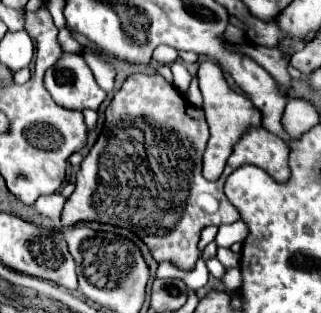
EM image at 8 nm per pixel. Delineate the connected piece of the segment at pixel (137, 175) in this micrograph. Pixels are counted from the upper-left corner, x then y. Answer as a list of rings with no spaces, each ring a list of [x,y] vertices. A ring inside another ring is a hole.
[[[160,74],[130,76],[124,82],[124,86],[116,92],[112,104],[106,110],[104,132],[100,134],[98,142],[92,146],[90,154],[82,162],[82,168],[80,168],[82,176],[76,176],[76,190],[64,206],[60,226],[72,226],[82,220],[98,220],[104,224],[122,226],[132,232],[138,232],[138,236],[148,244],[152,256],[158,262],[170,260],[176,266],[180,266],[182,270],[192,270],[198,260],[198,254],[200,254],[198,240],[200,240],[202,228],[212,226],[212,224],[214,226],[232,224],[240,218],[236,208],[228,202],[228,198],[222,192],[226,178],[236,168],[240,168],[244,164],[252,164],[252,166],[266,170],[276,182],[286,182],[286,178],[290,178],[288,146],[284,144],[284,140],[266,132],[262,126],[246,130],[246,134],[240,138],[240,144],[234,146],[234,150],[228,158],[228,168],[216,182],[206,182],[202,176],[202,154],[206,150],[206,142],[208,142],[208,124],[204,118],[204,110],[192,108],[180,96],[180,92],[174,86],[170,86]],[[202,192],[212,194],[220,202],[218,212],[208,214],[202,208],[198,208],[196,198]]]

